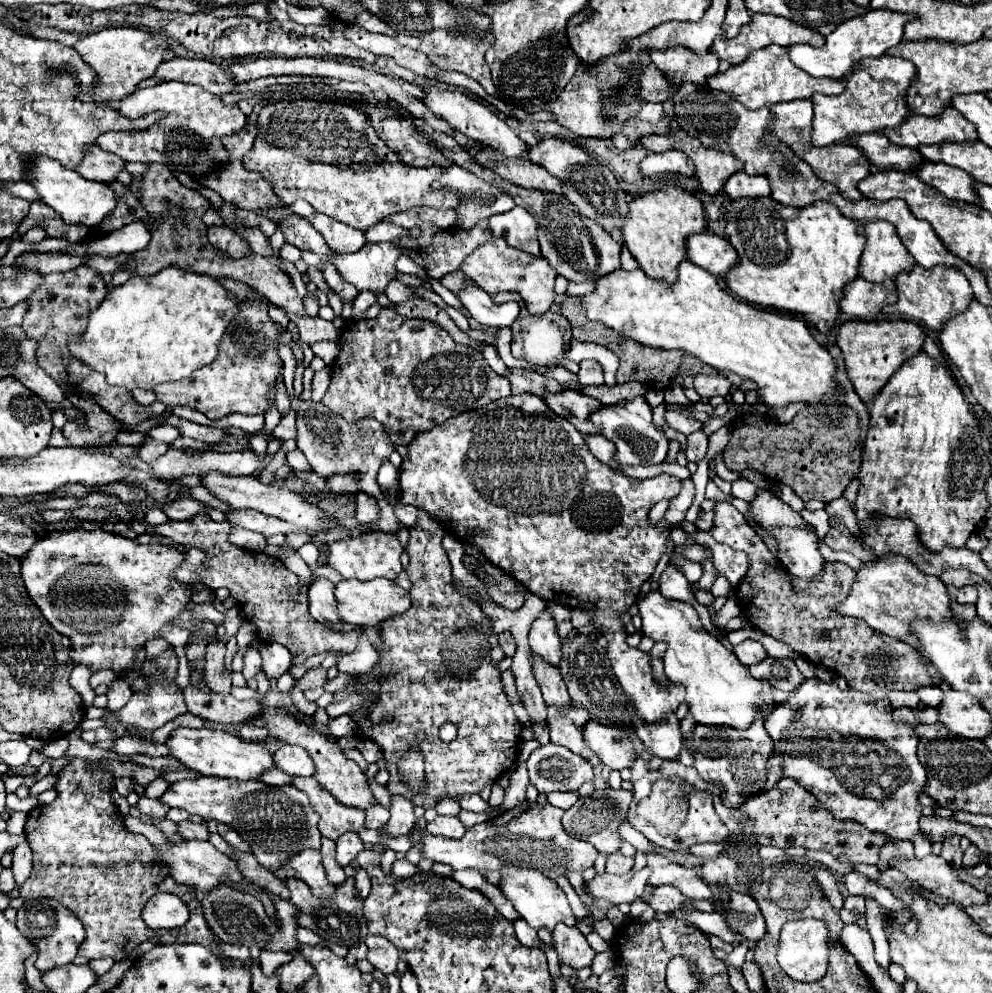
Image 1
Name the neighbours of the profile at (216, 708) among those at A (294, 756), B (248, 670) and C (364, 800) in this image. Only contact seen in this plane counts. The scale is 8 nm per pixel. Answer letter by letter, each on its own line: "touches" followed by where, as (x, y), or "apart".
A: apart
B: apart
C: touches (252, 715)

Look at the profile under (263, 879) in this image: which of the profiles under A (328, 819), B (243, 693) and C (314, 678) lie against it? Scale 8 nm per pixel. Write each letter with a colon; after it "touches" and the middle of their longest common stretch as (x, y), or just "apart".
A: apart
B: apart
C: apart

